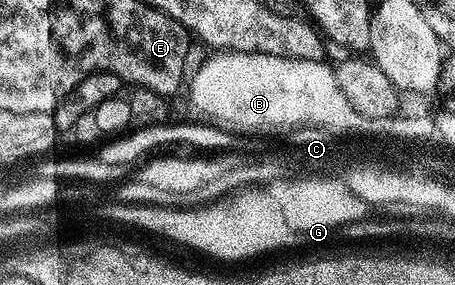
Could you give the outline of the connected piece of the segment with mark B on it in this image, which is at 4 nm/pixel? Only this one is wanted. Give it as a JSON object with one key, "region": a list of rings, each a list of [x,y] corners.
{"region":[[[217,52],[191,74],[192,101],[197,114],[217,115],[216,122],[230,123],[243,129],[260,126],[289,125],[295,122],[320,122],[345,126],[354,135],[381,133],[384,137],[401,137],[404,141],[428,141],[437,136],[436,122],[428,117],[387,117],[370,119],[358,115],[336,82],[333,66],[324,61],[303,61],[261,53]]]}

